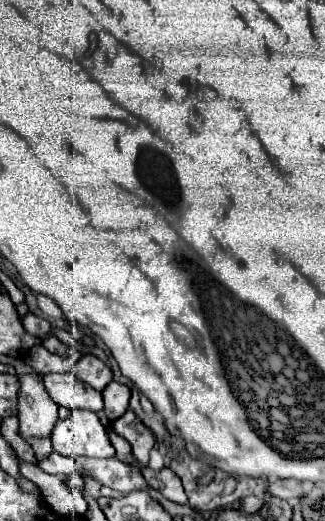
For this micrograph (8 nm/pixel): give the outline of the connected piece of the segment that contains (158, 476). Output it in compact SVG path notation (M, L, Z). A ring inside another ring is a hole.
M145 467L143 471L143 477L147 481L147 485L155 491L159 491L163 497L167 497L169 501L173 503L181 503L185 505L187 503L187 495L183 491L183 485L181 485L181 479L171 471L171 469L161 469L161 471L153 471L149 467Z

